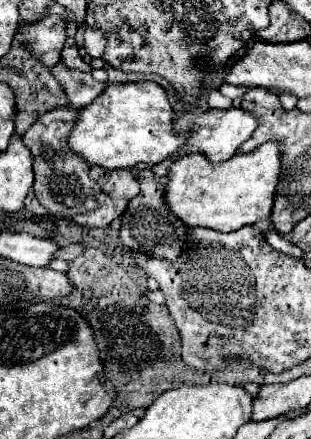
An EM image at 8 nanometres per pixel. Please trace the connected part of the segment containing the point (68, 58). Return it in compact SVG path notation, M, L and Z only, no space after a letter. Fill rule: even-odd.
M68 38L68 42L64 44L62 62L66 64L66 68L76 68L76 70L82 70L82 72L92 72L92 66L80 56L74 38Z

